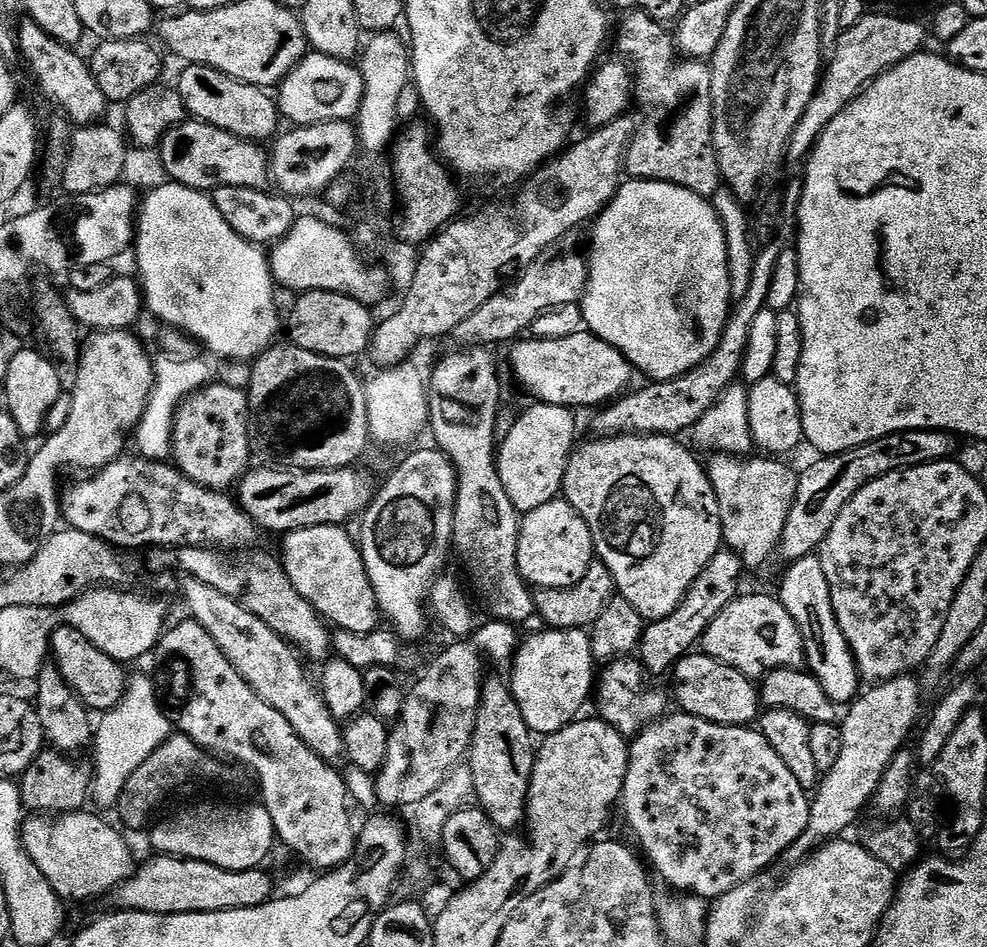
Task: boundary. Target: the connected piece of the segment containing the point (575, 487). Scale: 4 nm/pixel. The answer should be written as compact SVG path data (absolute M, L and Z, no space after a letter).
M635 434L592 438L589 444L581 443L573 451L572 461L568 463L564 479L563 499L572 504L574 510L578 510L578 514L586 522L586 526L590 526L592 547L599 563L604 564L610 570L616 583L616 592L628 600L630 606L634 606L634 610L638 610L638 614L642 614L645 622L666 618L680 605L686 590L690 590L690 586L696 581L698 574L702 574L702 570L708 565L710 558L714 558L714 554L721 551L724 538L720 525L718 498L714 494L714 486L710 482L705 465L686 445L679 444L680 442L674 436L637 436Z

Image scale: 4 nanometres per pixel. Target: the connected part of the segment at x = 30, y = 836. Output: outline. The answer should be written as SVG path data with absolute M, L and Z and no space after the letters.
M88 811L65 812L55 818L36 814L23 823L25 850L64 902L107 897L134 871L132 848L124 841L125 833Z

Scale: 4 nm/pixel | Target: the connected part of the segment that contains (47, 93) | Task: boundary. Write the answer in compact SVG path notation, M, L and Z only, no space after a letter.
M25 19L19 25L16 33L16 42L19 55L24 56L28 63L28 68L32 71L32 76L36 79L36 84L40 87L40 92L52 104L57 104L59 110L73 125L91 126L101 119L100 116L107 108L110 108L110 102L98 90L98 82L94 82L94 74L89 61L84 60L69 45L62 44L50 38L42 26L38 26L33 20Z

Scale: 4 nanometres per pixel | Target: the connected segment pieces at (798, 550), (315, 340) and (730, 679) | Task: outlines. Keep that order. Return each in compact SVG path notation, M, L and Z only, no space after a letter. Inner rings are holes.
M923 428L909 432L895 432L849 452L816 458L805 472L799 473L798 494L794 498L794 506L788 509L786 526L778 549L779 559L784 559L784 562L795 562L804 556L813 555L826 538L826 534L830 534L834 518L842 514L846 502L850 502L850 498L854 498L854 494L858 494L862 486L891 472L933 464L939 460L951 460L957 455L956 443L957 437L951 432L937 432L931 428Z
M332 291L303 292L295 300L290 318L286 320L286 332L290 334L291 343L326 357L338 357L339 360L352 360L371 347L376 320L367 305L352 296Z
M689 654L676 663L670 673L671 695L679 711L722 726L752 726L762 711L757 685L738 670L703 654ZM697 655L697 656L696 656ZM676 695L676 696L675 696Z

